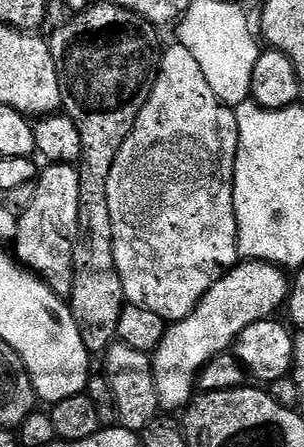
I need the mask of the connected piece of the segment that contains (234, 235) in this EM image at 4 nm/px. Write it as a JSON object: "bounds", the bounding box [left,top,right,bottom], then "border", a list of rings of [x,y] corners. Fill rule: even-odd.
{"bounds":[109,42,240,322],"border":[[[178,42],[162,53],[159,61],[159,77],[117,158],[113,162],[113,170],[109,174],[109,218],[113,218],[113,258],[117,262],[117,270],[121,274],[123,298],[127,304],[136,304],[145,310],[153,310],[162,320],[174,322],[185,319],[201,302],[201,298],[217,283],[226,272],[240,263],[239,231],[237,230],[237,214],[233,206],[233,186],[235,185],[235,159],[239,145],[239,127],[234,111],[217,98],[209,88],[209,82],[201,72],[201,66],[189,50]]]}

